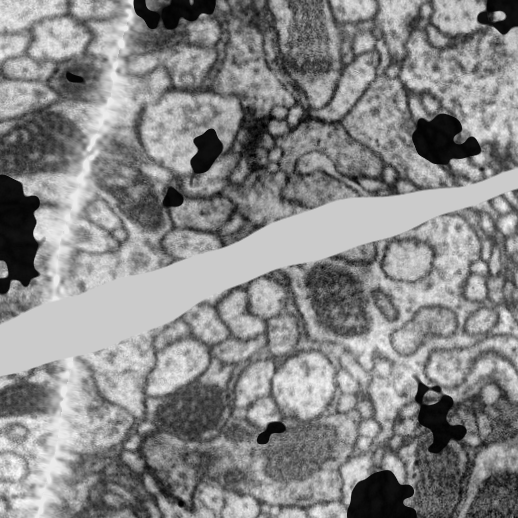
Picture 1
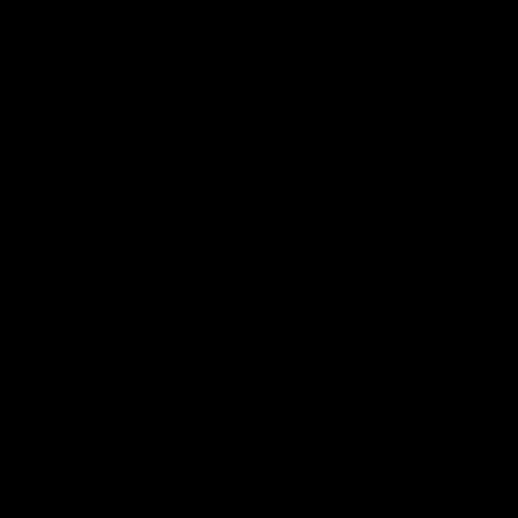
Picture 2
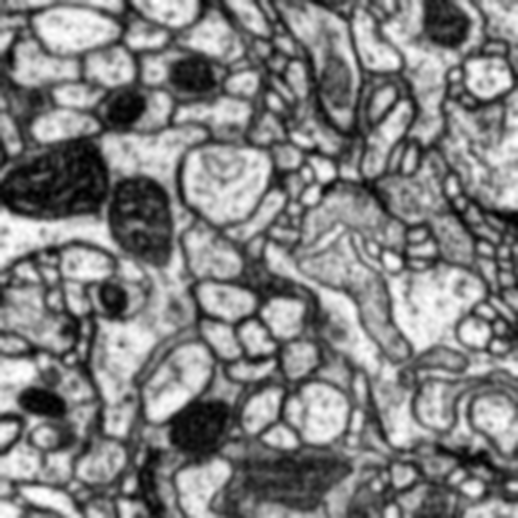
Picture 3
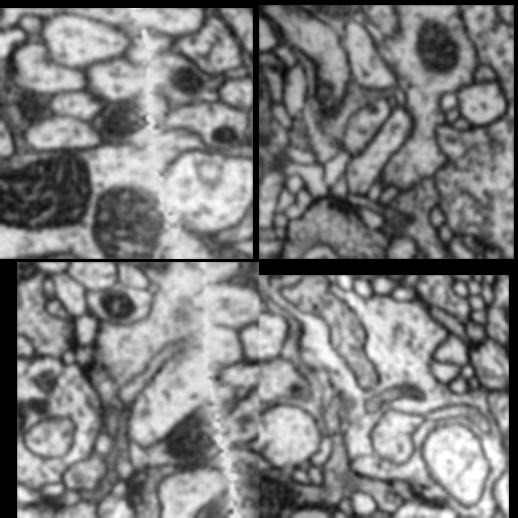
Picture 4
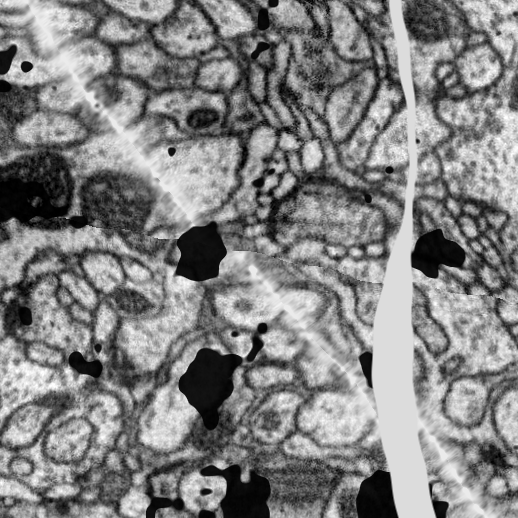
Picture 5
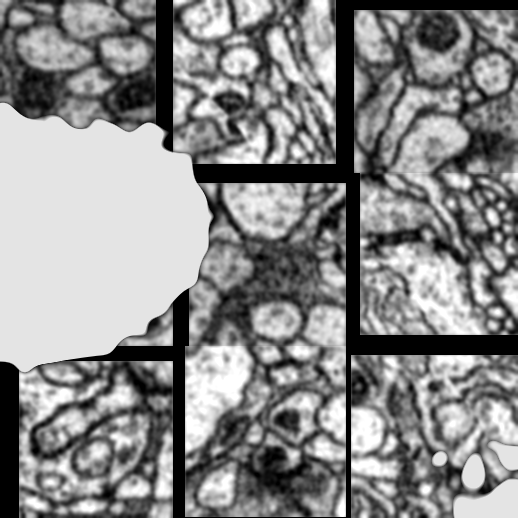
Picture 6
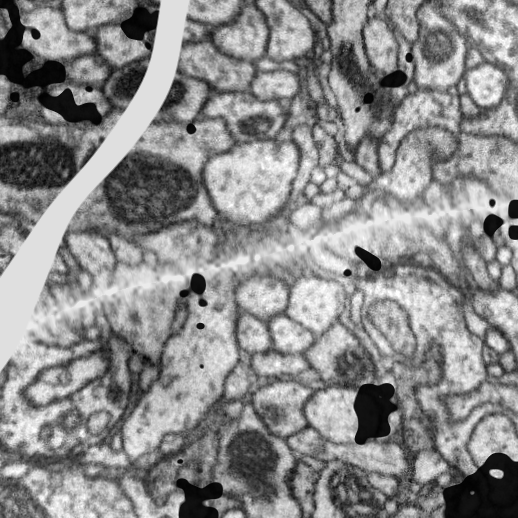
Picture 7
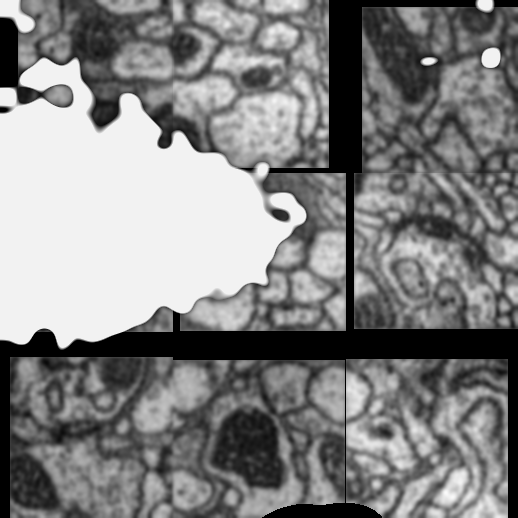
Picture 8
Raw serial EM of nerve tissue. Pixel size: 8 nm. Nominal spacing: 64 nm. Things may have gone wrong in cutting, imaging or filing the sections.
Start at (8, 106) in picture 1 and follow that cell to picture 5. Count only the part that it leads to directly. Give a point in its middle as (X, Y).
(39, 129)

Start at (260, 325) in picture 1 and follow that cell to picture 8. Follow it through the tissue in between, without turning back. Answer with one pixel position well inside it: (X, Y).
(306, 290)

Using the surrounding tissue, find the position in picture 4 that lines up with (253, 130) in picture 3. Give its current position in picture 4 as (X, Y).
(240, 141)

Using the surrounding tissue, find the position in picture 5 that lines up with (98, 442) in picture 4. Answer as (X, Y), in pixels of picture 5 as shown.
(113, 443)

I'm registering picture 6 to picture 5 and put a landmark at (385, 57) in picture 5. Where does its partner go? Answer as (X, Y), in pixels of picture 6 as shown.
(409, 63)

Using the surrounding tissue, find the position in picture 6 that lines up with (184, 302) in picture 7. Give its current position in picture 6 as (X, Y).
(205, 333)

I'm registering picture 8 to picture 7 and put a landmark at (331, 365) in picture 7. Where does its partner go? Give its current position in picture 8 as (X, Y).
(339, 316)

